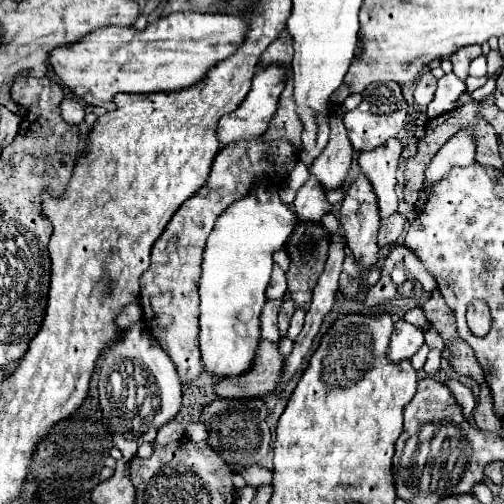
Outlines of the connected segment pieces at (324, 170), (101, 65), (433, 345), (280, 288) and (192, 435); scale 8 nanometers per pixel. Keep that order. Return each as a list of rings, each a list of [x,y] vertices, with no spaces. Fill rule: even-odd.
[[[332,117],[330,121],[330,141],[326,145],[326,149],[320,153],[320,157],[312,163],[310,173],[318,177],[318,181],[322,183],[322,187],[326,191],[338,189],[350,169],[354,151],[352,151],[352,143],[346,135],[346,127],[342,123],[342,119]]]
[[[186,11],[186,13],[170,13],[166,17],[160,17],[158,21],[154,23],[148,23],[148,27],[144,31],[136,31],[134,27],[104,27],[104,29],[96,29],[92,33],[88,33],[84,39],[80,39],[78,43],[72,43],[72,45],[64,45],[64,47],[56,47],[50,51],[48,55],[48,63],[52,65],[54,73],[58,75],[58,79],[62,81],[62,85],[66,85],[76,97],[84,99],[88,105],[96,105],[96,107],[106,107],[108,101],[114,99],[116,93],[158,93],[158,91],[178,91],[178,89],[186,89],[186,87],[192,87],[196,85],[206,73],[208,69],[212,67],[212,63],[218,63],[226,57],[230,57],[238,45],[244,41],[244,35],[248,31],[248,23],[242,15],[212,15],[212,13],[194,13],[194,11]]]
[[[424,327],[426,331],[424,331],[424,337],[426,337],[426,345],[430,347],[430,349],[438,349],[438,351],[444,351],[444,341],[442,341],[442,337],[432,329],[432,327]]]
[[[274,265],[272,269],[272,279],[270,279],[270,285],[266,289],[266,297],[268,299],[282,299],[286,293],[286,273]]]
[[[190,423],[188,427],[186,427],[186,437],[190,439],[190,441],[196,441],[196,443],[200,443],[200,441],[208,441],[208,427],[204,427],[202,423]]]

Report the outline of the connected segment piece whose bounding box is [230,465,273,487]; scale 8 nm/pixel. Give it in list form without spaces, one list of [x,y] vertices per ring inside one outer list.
[[[252,465],[252,467],[244,467],[244,471],[236,471],[236,469],[230,469],[232,473],[238,473],[244,477],[244,481],[252,487],[260,487],[260,485],[266,485],[272,481],[273,472],[270,469],[260,467],[260,465]]]

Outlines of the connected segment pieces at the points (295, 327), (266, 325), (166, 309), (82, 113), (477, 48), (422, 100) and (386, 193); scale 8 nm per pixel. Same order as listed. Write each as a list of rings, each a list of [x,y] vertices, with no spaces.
[[[298,309],[296,313],[294,313],[294,317],[292,317],[292,321],[290,321],[290,329],[288,329],[288,337],[294,341],[296,337],[298,337],[298,333],[302,331],[302,325],[304,325],[304,311],[302,309]]]
[[[266,301],[264,311],[262,311],[262,315],[260,315],[262,339],[272,339],[274,343],[278,343],[278,341],[280,341],[280,335],[278,335],[278,325],[276,325],[280,305],[282,305],[282,301]]]
[[[262,137],[232,141],[232,145],[226,145],[216,155],[206,185],[174,213],[162,235],[156,239],[152,247],[152,263],[140,277],[142,317],[148,331],[172,359],[182,385],[190,385],[202,373],[198,349],[198,283],[204,243],[216,219],[230,207],[230,203],[246,197],[254,181],[268,179],[280,185],[292,173],[296,163],[296,147],[288,141],[268,143]]]
[[[62,99],[60,115],[68,125],[80,125],[86,117],[86,107],[76,99]]]
[[[474,44],[472,47],[462,47],[460,51],[456,51],[456,55],[450,55],[450,61],[454,65],[454,73],[460,79],[468,77],[468,65],[472,59],[476,59],[482,53],[481,45]]]
[[[426,71],[426,73],[420,77],[418,87],[416,87],[416,91],[414,91],[414,99],[416,99],[416,103],[426,107],[426,105],[432,101],[434,91],[436,91],[436,79],[434,79],[434,75],[432,75],[430,71]]]
[[[392,137],[376,151],[366,151],[358,155],[360,167],[378,195],[380,215],[392,215],[398,209],[398,195],[394,187],[396,187],[396,169],[400,153],[402,153],[402,143],[400,139]]]

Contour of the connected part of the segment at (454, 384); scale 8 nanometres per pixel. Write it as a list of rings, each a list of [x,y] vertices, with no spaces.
[[[454,379],[448,381],[446,385],[448,385],[450,391],[454,393],[456,401],[460,403],[460,407],[464,409],[464,417],[466,417],[466,419],[472,419],[472,411],[474,411],[474,407],[476,407],[476,401],[474,401],[472,391],[470,391],[466,385],[462,385],[460,381],[454,381]]]

